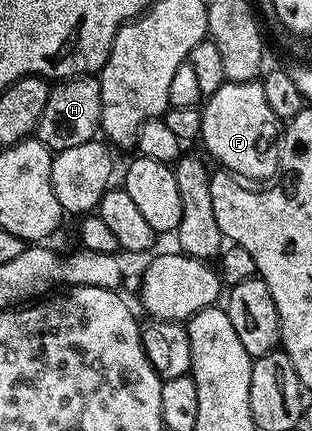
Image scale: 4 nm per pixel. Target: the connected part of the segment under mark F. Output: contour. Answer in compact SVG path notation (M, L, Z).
M255 80L252 82L228 82L216 88L216 92L209 95L205 99L204 105L201 107L202 111L202 137L200 139L201 145L206 145L206 150L219 162L223 171L229 172L239 179L250 180L246 178L270 178L273 179L280 170L280 135L284 129L283 123L276 116L276 112L272 112L272 108L268 108L268 100L264 100L264 88L261 81Z

